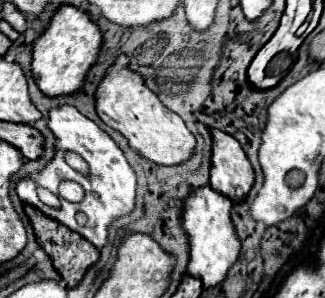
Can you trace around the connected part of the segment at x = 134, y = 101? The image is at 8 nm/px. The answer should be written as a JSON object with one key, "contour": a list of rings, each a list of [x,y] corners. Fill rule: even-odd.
{"contour":[[[125,58],[117,60],[117,64],[109,68],[109,76],[105,76],[101,82],[101,88],[97,90],[97,114],[107,126],[121,132],[133,150],[155,164],[179,166],[191,160],[195,154],[197,140],[181,116],[165,108],[161,100],[149,88],[145,88],[143,80],[125,68]]]}

